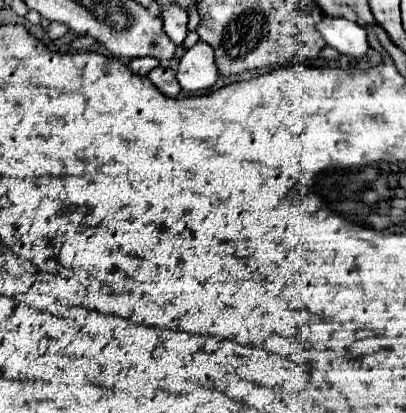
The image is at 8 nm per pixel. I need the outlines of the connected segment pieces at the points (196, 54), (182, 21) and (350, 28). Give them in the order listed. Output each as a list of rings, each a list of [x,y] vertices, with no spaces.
[[[198,42],[180,58],[176,80],[184,92],[196,94],[212,88],[218,80],[214,52],[206,42]]]
[[[168,6],[162,10],[162,20],[164,20],[164,30],[170,36],[170,40],[180,46],[188,34],[188,12],[178,8],[178,6]]]
[[[324,16],[324,22],[318,24],[318,30],[322,32],[326,44],[344,56],[364,58],[370,52],[366,30],[356,22],[350,22],[346,18]]]

